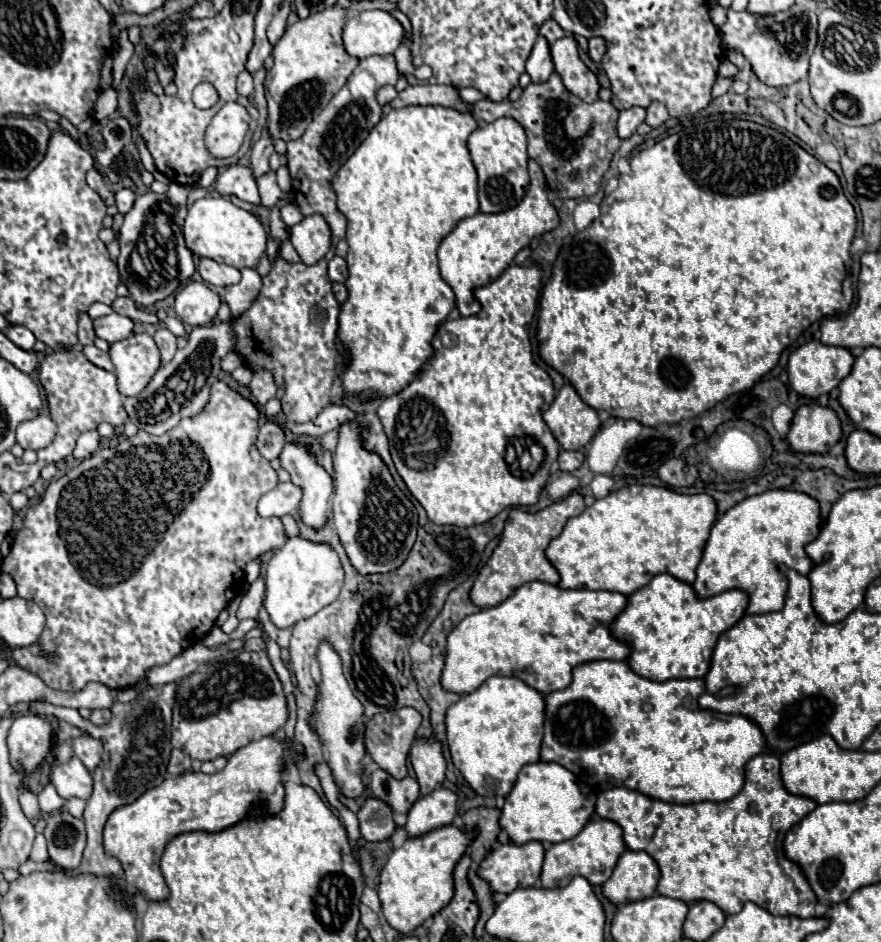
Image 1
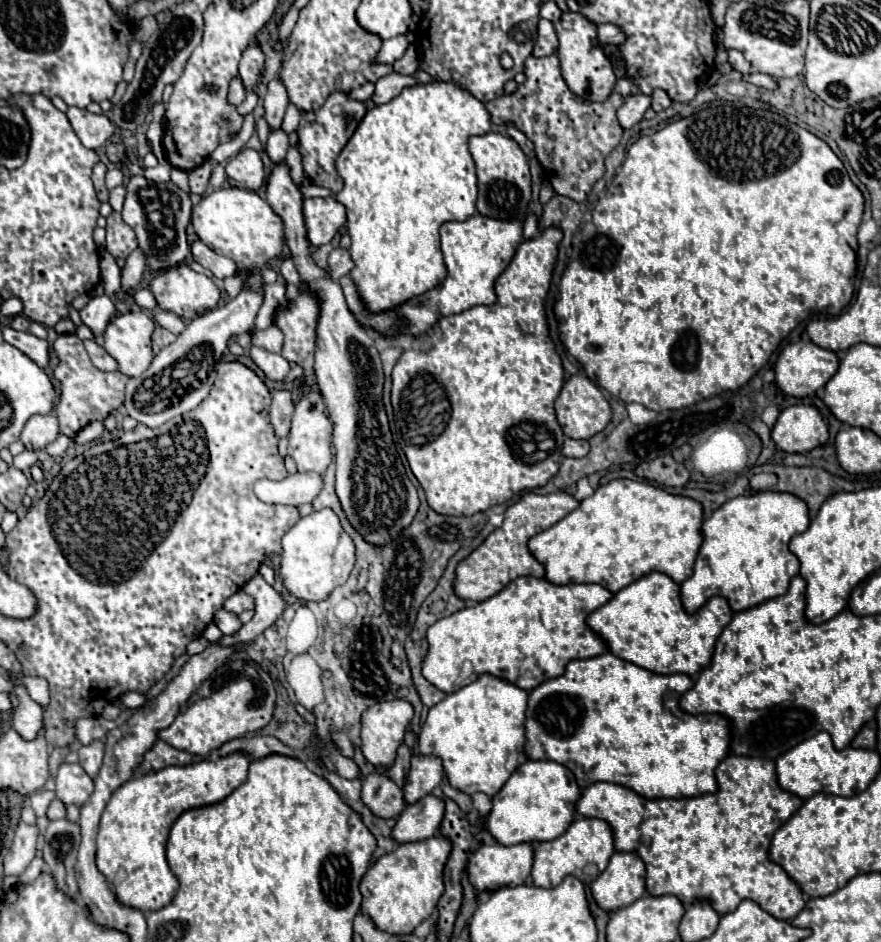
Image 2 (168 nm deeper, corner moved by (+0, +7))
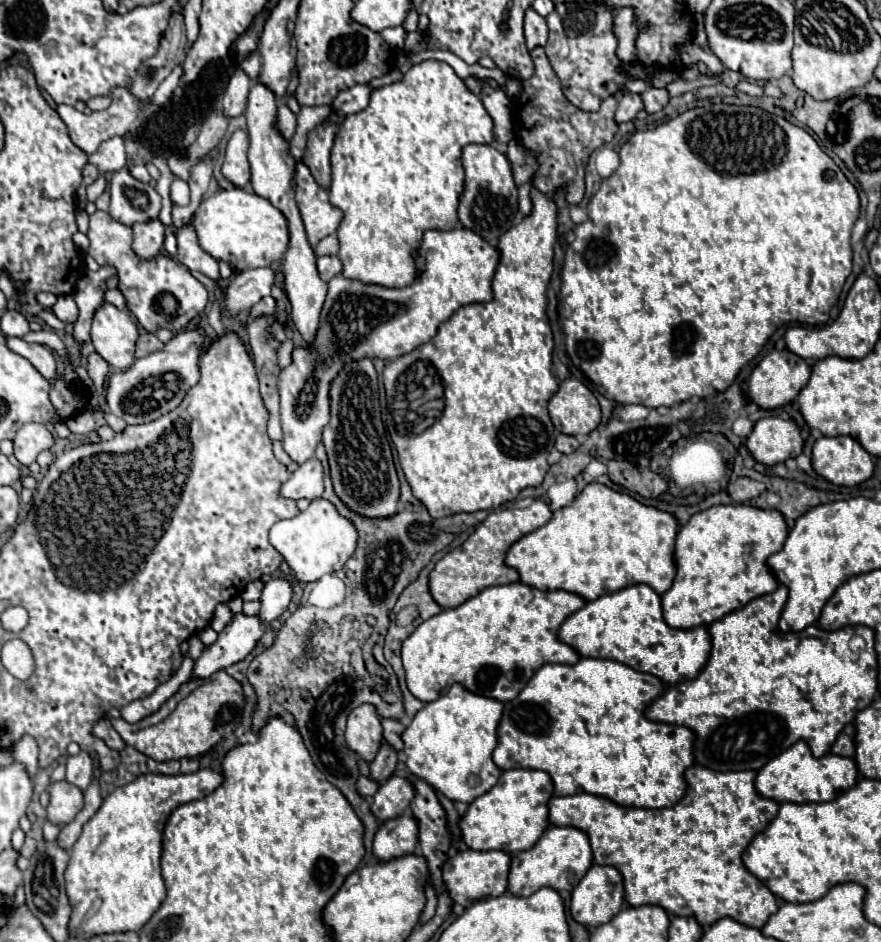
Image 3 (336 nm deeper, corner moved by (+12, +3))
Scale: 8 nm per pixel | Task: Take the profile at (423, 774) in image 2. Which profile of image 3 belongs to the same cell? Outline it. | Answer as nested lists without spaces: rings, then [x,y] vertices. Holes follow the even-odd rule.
[[[392,775],[380,789],[376,791],[372,799],[372,813],[384,821],[392,817],[400,817],[402,813],[408,813],[410,803],[416,795],[416,789],[412,787],[410,779]],[[406,809],[406,811],[404,811]]]

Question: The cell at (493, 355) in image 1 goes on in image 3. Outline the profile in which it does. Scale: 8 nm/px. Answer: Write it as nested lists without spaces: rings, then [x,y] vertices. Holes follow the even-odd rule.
[[[538,189],[530,191],[530,199],[534,203],[534,211],[522,219],[522,223],[514,225],[514,229],[508,229],[498,243],[500,249],[500,263],[492,281],[492,291],[494,299],[490,303],[472,303],[460,307],[448,321],[444,321],[434,335],[432,341],[420,345],[418,349],[400,355],[392,361],[386,363],[384,367],[384,387],[386,387],[386,401],[388,409],[392,413],[392,419],[388,419],[388,433],[394,441],[394,447],[398,451],[398,459],[402,465],[402,471],[406,475],[406,481],[412,487],[412,493],[422,505],[428,509],[428,513],[434,519],[442,519],[448,515],[456,513],[474,513],[480,509],[496,509],[506,501],[516,499],[516,495],[526,489],[526,487],[538,487],[548,471],[546,457],[554,449],[554,439],[556,439],[556,429],[548,417],[548,399],[556,393],[558,381],[552,375],[552,331],[546,321],[546,287],[552,275],[552,259],[554,259],[554,243],[556,243],[556,205],[542,195]]]

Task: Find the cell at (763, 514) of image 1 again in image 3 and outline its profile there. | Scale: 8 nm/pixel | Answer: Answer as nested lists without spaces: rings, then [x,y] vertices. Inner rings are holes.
[[[714,505],[706,511],[696,513],[676,537],[676,577],[674,585],[662,595],[664,619],[670,627],[692,629],[698,625],[710,625],[722,619],[726,613],[740,609],[756,597],[774,593],[778,581],[768,567],[768,557],[782,549],[784,539],[788,537],[788,525],[780,511],[776,509],[758,509],[750,505]]]

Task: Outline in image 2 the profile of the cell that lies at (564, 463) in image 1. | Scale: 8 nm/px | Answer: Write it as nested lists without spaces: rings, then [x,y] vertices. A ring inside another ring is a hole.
[[[566,439],[562,447],[562,453],[566,457],[584,457],[588,455],[588,451],[590,451],[590,443],[582,439]]]

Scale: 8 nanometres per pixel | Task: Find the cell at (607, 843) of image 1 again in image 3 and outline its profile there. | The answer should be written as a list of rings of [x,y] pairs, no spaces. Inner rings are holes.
[[[550,825],[532,849],[512,855],[508,889],[512,895],[518,895],[518,897],[530,897],[532,893],[536,893],[542,887],[552,887],[556,891],[570,891],[586,875],[592,863],[594,863],[592,847],[584,831],[576,827]]]

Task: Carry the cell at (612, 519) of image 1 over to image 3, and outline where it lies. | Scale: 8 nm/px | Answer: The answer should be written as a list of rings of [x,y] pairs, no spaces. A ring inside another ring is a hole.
[[[590,483],[552,519],[516,541],[506,563],[520,573],[520,581],[542,591],[566,589],[586,601],[624,589],[632,583],[646,583],[658,595],[672,587],[676,575],[674,541],[678,521],[672,513],[644,505],[634,497],[600,483]]]

